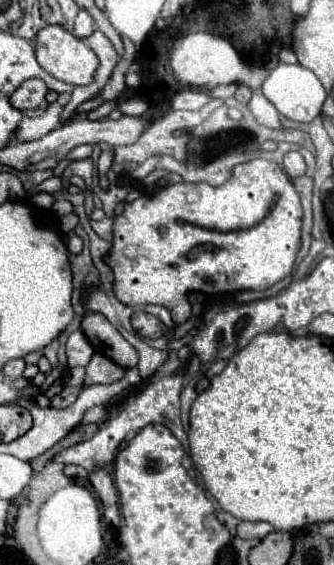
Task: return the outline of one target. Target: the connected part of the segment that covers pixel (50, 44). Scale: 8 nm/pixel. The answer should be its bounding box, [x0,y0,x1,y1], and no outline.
[35,25,99,85]

